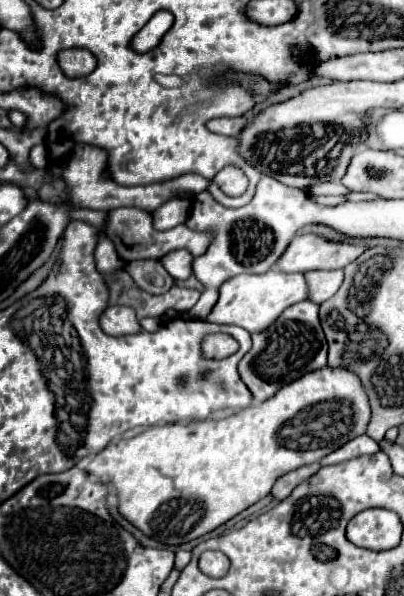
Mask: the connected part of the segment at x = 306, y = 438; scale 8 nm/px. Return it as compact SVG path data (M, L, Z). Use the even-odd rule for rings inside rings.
M324 367L302 375L290 385L284 385L268 401L250 405L238 415L230 415L220 421L208 419L196 425L152 427L152 431L144 431L132 439L122 439L116 445L112 443L94 455L86 467L86 473L98 481L108 481L114 485L118 495L118 511L136 529L164 545L182 545L214 531L218 525L266 497L282 473L314 463L346 441L364 435L368 421L370 405L358 377L340 367ZM300 411L302 423L298 421L294 425L292 421Z

